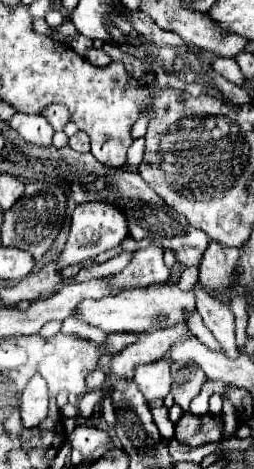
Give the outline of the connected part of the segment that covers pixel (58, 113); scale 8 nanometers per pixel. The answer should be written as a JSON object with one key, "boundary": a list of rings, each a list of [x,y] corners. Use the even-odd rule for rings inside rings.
{"boundary":[[[63,105],[45,107],[41,113],[49,119],[49,123],[53,125],[55,131],[63,131],[63,127],[69,123],[69,111],[67,111],[67,107],[63,107]]]}

